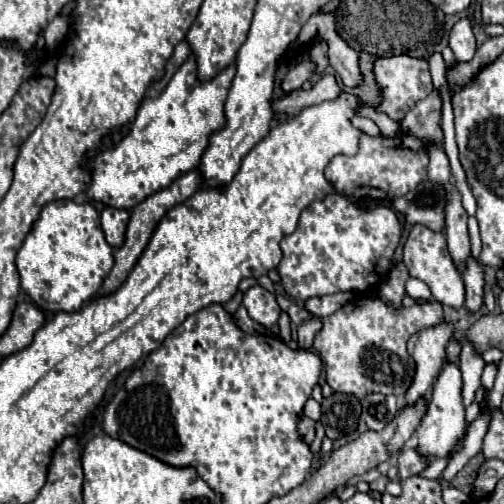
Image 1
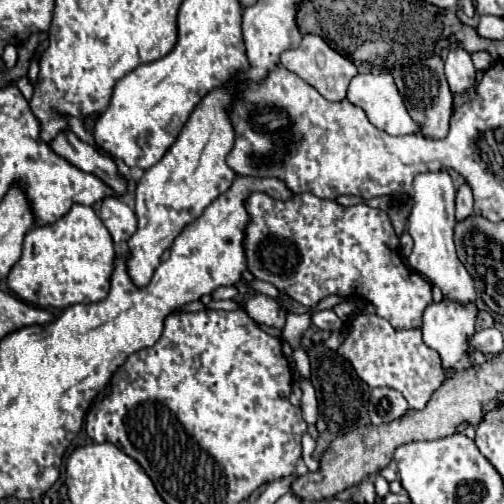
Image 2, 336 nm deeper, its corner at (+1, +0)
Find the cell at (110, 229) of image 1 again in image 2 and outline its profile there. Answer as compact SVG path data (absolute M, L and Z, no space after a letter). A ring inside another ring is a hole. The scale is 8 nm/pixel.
M105 198L99 210L99 218L109 230L115 250L123 252L127 248L127 240L135 234L137 230L137 216L131 206L127 206L119 198Z

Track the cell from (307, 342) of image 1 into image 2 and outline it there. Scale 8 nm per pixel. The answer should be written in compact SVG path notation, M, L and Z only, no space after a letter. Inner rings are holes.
M255 294L245 302L245 312L257 322L273 328L283 328L285 326L285 312L279 308L279 304L265 296L265 294Z

